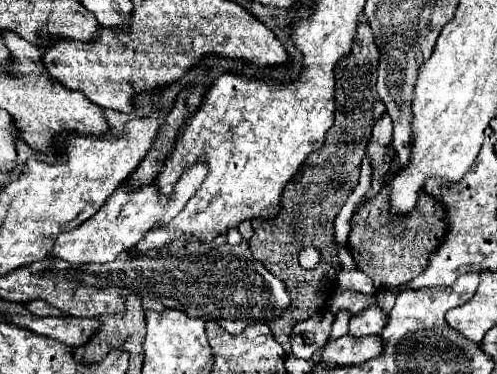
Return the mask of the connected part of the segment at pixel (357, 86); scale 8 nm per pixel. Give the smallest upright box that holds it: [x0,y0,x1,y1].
[248,22,386,356]

